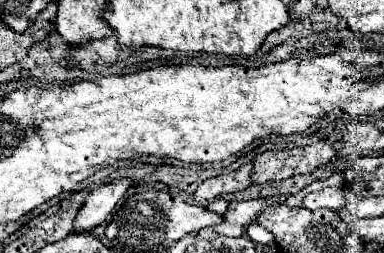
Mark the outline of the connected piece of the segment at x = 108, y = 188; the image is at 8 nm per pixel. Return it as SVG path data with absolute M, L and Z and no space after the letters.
M120 180L92 190L74 220L72 232L78 232L78 234L92 232L96 226L100 226L128 188L130 188L130 180Z

